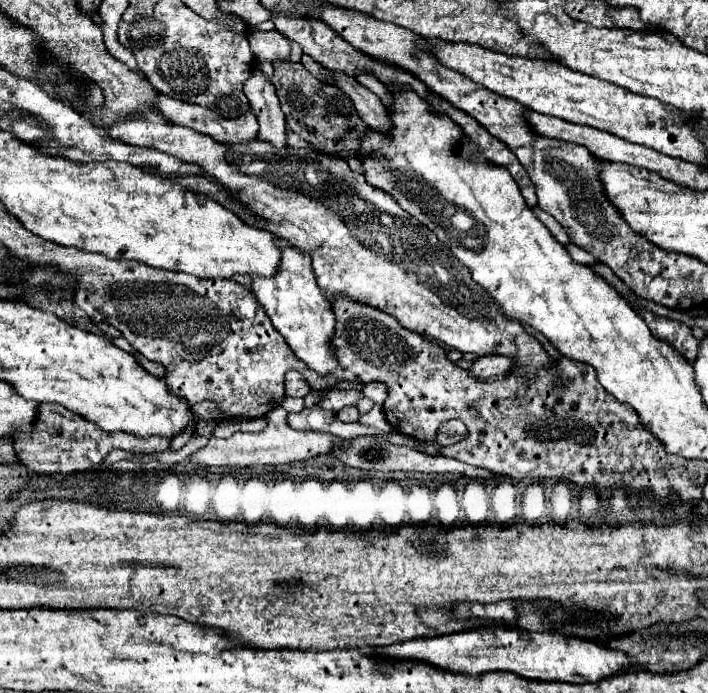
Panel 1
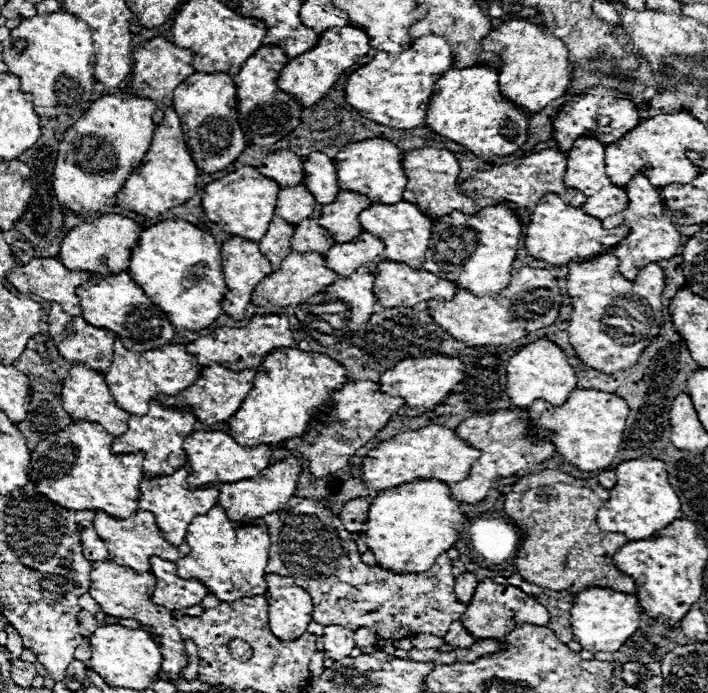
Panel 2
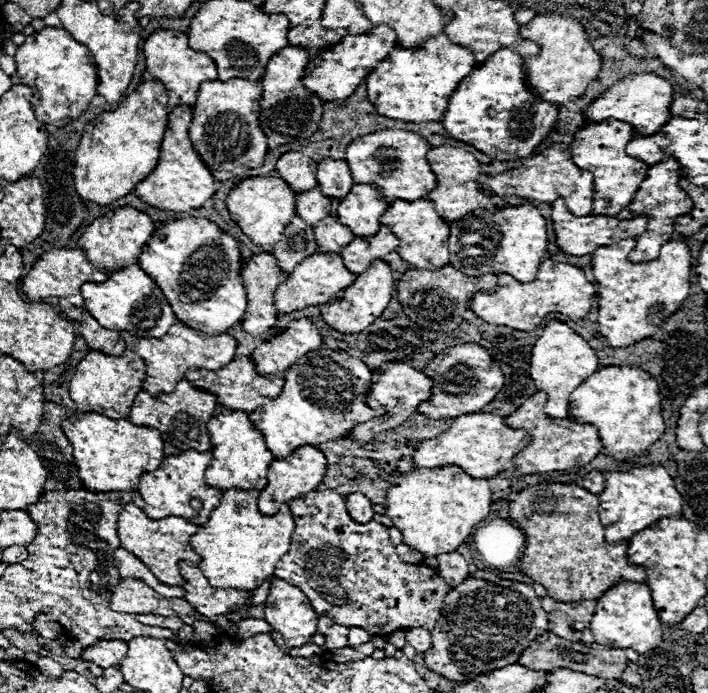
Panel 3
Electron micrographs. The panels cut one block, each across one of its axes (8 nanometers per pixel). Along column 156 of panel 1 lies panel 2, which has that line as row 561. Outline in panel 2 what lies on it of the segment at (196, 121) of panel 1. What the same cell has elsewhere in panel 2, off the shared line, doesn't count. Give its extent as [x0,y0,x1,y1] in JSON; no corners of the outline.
[82,526,110,562]

